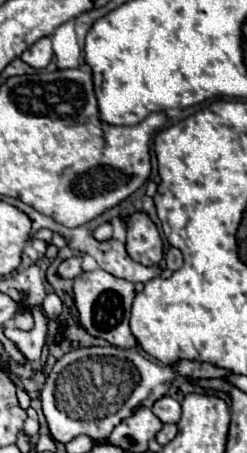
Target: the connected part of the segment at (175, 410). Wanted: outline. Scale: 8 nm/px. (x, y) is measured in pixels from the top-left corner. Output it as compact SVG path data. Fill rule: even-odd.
M169 395L161 397L161 399L153 405L151 411L153 411L163 423L179 423L179 419L181 419L181 405L179 405L179 401L175 401L175 399L169 397Z

